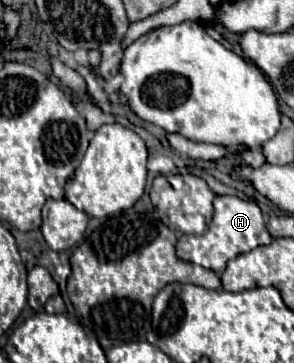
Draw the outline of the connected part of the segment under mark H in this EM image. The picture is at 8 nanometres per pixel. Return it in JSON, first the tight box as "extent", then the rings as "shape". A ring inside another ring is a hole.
{"extent":[177,195,271,273],"shape":[[[217,195],[213,199],[213,217],[211,217],[207,231],[201,237],[199,235],[189,235],[189,237],[179,235],[177,257],[183,261],[197,263],[215,273],[223,273],[229,259],[241,253],[247,253],[259,245],[269,245],[269,243],[271,243],[271,235],[265,227],[261,209],[257,207],[255,201],[243,201],[233,195],[223,195],[223,197]]]}

